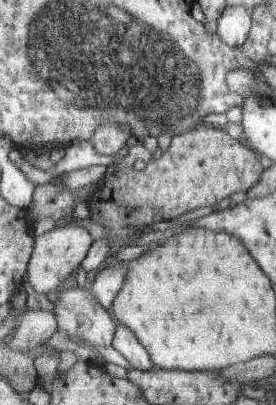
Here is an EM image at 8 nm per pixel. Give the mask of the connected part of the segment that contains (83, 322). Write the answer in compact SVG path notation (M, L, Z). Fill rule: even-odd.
M96 272L95 275L88 276L89 278L84 287L78 283L77 278L73 278L77 277L77 274L68 277L68 279L58 287L59 299L54 303L55 313L61 330L66 331L73 339L82 338L93 345L110 347L110 345L114 346L119 321L113 315L113 312L106 309L106 307L94 297L94 293L92 293L92 286L94 286L98 275L99 272Z

